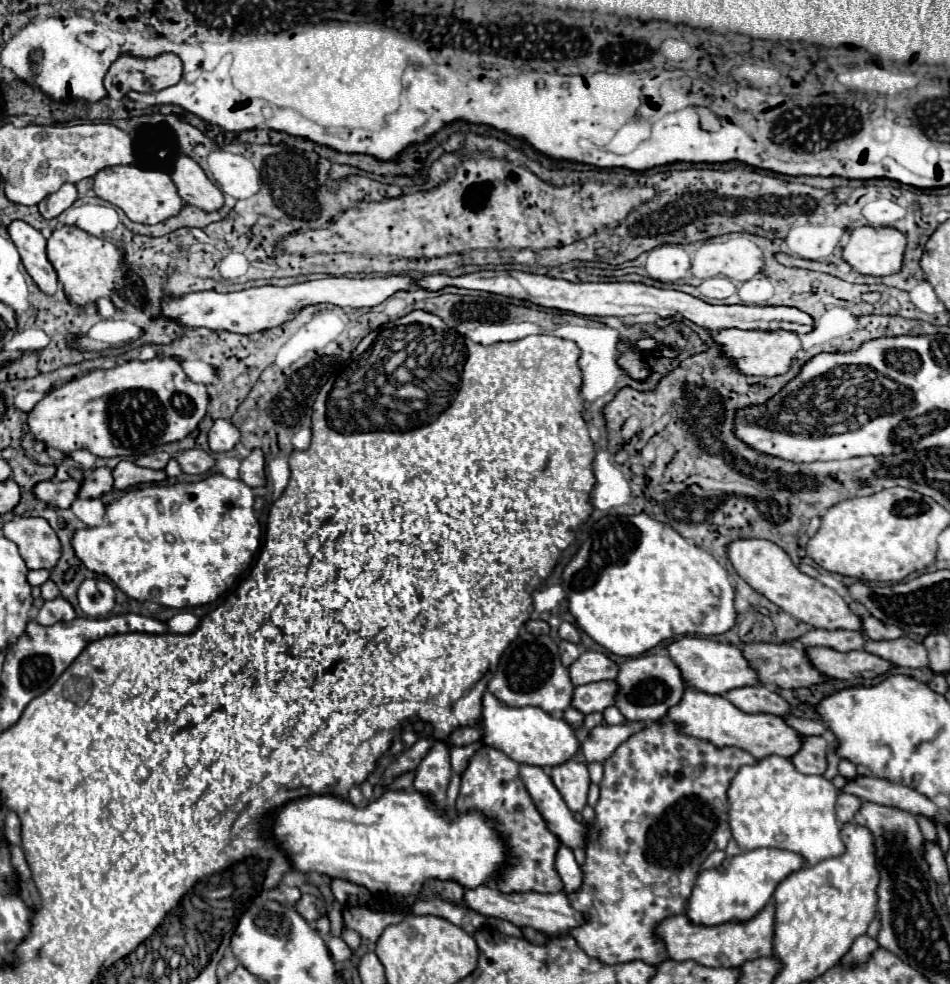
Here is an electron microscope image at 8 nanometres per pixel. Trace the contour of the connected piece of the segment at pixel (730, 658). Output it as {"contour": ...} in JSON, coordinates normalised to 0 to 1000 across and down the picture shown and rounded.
{"contour":[[[719,646],[711,652],[706,652],[702,657],[702,663],[704,663],[704,669],[711,673],[711,677],[715,679],[719,693],[729,701],[744,703],[744,705],[763,705],[769,699],[799,695],[797,685],[786,675],[786,671],[782,669],[782,665],[776,657],[757,654],[757,652],[748,652],[748,650],[740,650],[740,648],[732,648],[732,646]]]}

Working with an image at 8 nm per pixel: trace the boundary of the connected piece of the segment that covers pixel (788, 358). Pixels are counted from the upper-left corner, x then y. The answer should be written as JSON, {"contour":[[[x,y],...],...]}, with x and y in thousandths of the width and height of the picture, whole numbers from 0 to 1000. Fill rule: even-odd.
{"contour":[[[755,335],[753,348],[761,352],[761,360],[774,364],[776,376],[780,380],[797,380],[797,382],[820,382],[833,374],[837,360],[843,356],[843,346],[835,337],[818,335],[818,337],[801,337],[801,335]]]}

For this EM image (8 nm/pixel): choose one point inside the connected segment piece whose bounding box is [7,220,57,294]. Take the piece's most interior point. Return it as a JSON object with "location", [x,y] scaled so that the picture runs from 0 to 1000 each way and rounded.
{"location":[34,251]}

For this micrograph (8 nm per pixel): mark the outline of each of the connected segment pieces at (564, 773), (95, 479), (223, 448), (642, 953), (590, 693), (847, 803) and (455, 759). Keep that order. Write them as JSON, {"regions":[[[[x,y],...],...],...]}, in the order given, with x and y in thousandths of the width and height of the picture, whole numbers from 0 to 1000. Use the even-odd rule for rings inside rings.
{"regions":[[[[597,772],[597,776],[586,776],[580,783],[580,793],[584,793],[584,801],[593,809],[595,817],[603,825],[612,825],[618,817],[618,801],[620,801],[620,783],[614,774]]],[[[100,476],[83,492],[83,506],[104,506],[119,496],[117,476]]],[[[226,427],[220,437],[220,455],[224,459],[241,459],[252,449],[254,441],[241,427]]],[[[687,734],[677,742],[664,746],[652,760],[635,774],[637,789],[631,797],[633,807],[626,817],[626,835],[620,841],[616,860],[616,876],[612,878],[612,902],[599,907],[597,913],[607,927],[614,927],[616,937],[601,945],[607,959],[637,980],[652,980],[662,976],[679,976],[694,980],[702,974],[700,961],[692,951],[692,941],[706,931],[719,929],[738,884],[740,874],[753,866],[763,864],[769,854],[765,835],[765,801],[776,783],[797,772],[780,760],[753,760],[742,752],[719,748],[708,736]]],[[[647,693],[614,695],[605,699],[605,707],[601,707],[601,717],[614,726],[635,724],[639,717],[645,717],[647,705],[649,705]]],[[[885,805],[885,807],[881,809],[881,819],[879,819],[883,837],[892,837],[892,835],[896,835],[898,829],[900,829],[900,825],[902,825],[904,821],[906,821],[906,813],[904,813],[902,809],[887,807],[887,805]]],[[[500,754],[500,756],[494,756],[494,758],[475,758],[475,760],[473,760],[475,778],[477,778],[477,783],[479,783],[481,787],[485,787],[485,785],[492,780],[498,764],[500,764],[504,758],[506,758],[506,756]]]]}

